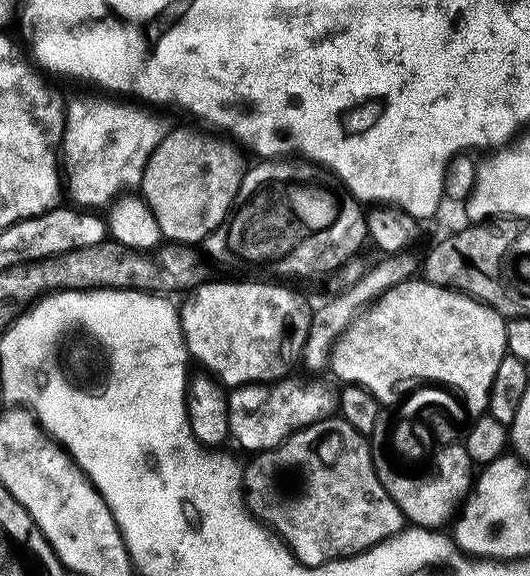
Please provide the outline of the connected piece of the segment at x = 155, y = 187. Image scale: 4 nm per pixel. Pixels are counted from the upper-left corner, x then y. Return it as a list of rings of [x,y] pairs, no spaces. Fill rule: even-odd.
[[[168,130],[153,149],[143,170],[141,198],[156,218],[158,234],[167,238],[164,240],[199,245],[206,235],[228,222],[241,189],[245,162],[244,152],[234,142],[223,139],[199,131]]]

